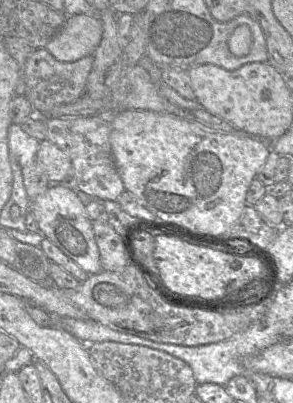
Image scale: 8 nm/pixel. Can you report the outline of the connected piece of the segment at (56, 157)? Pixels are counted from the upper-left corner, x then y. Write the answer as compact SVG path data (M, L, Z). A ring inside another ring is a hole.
M48 139L40 141L36 160L50 183L66 182L71 177L70 157Z

